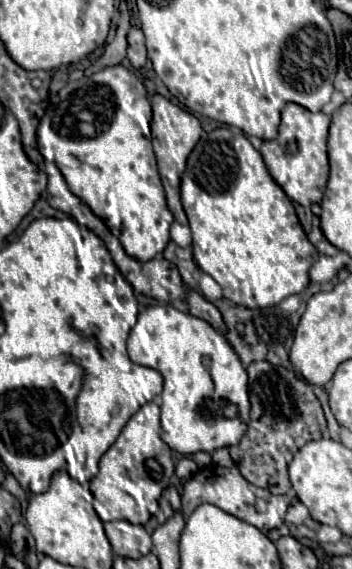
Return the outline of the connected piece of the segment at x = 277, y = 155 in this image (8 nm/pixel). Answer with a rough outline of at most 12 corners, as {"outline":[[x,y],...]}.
{"outline":[[289,103],[261,146],[273,180],[309,208],[327,178],[331,118]]}

